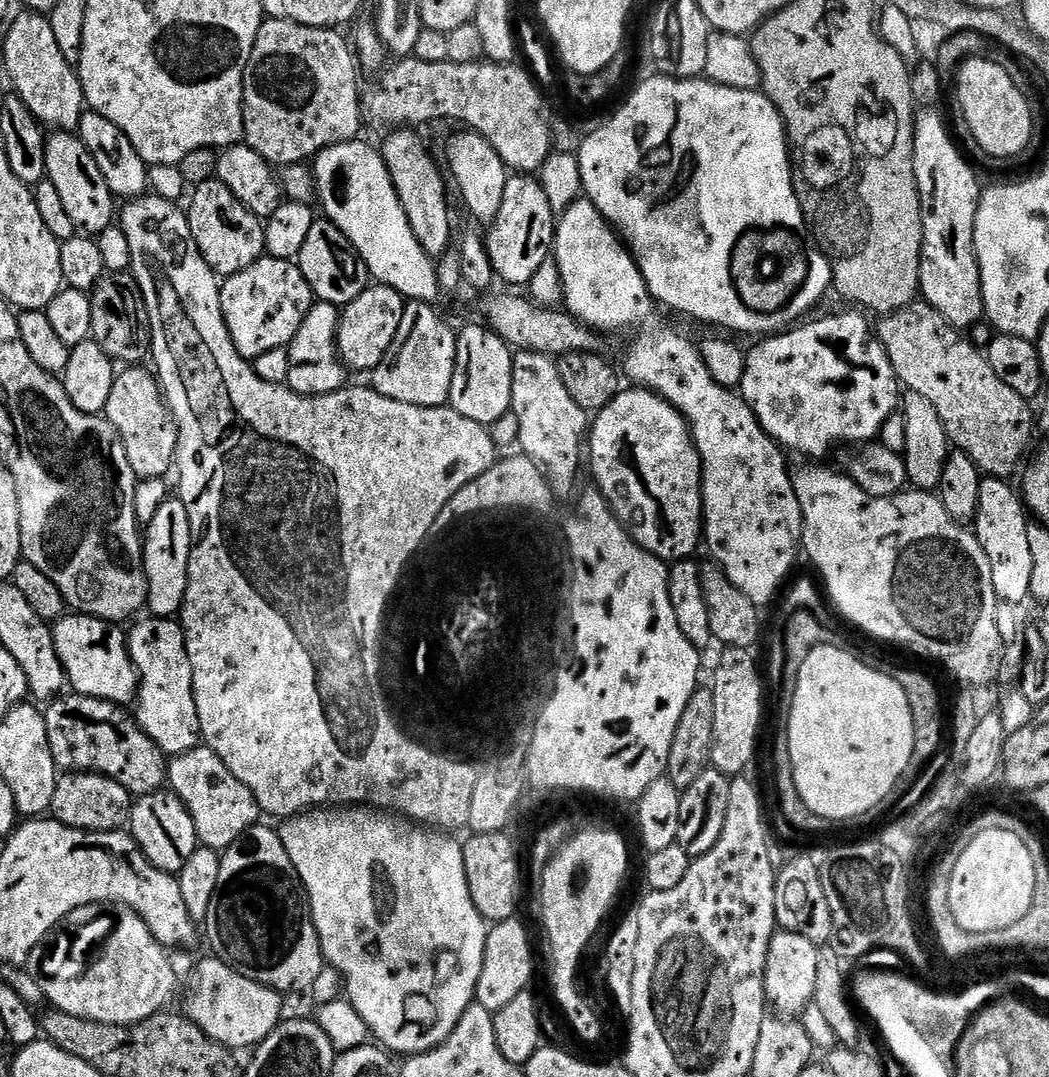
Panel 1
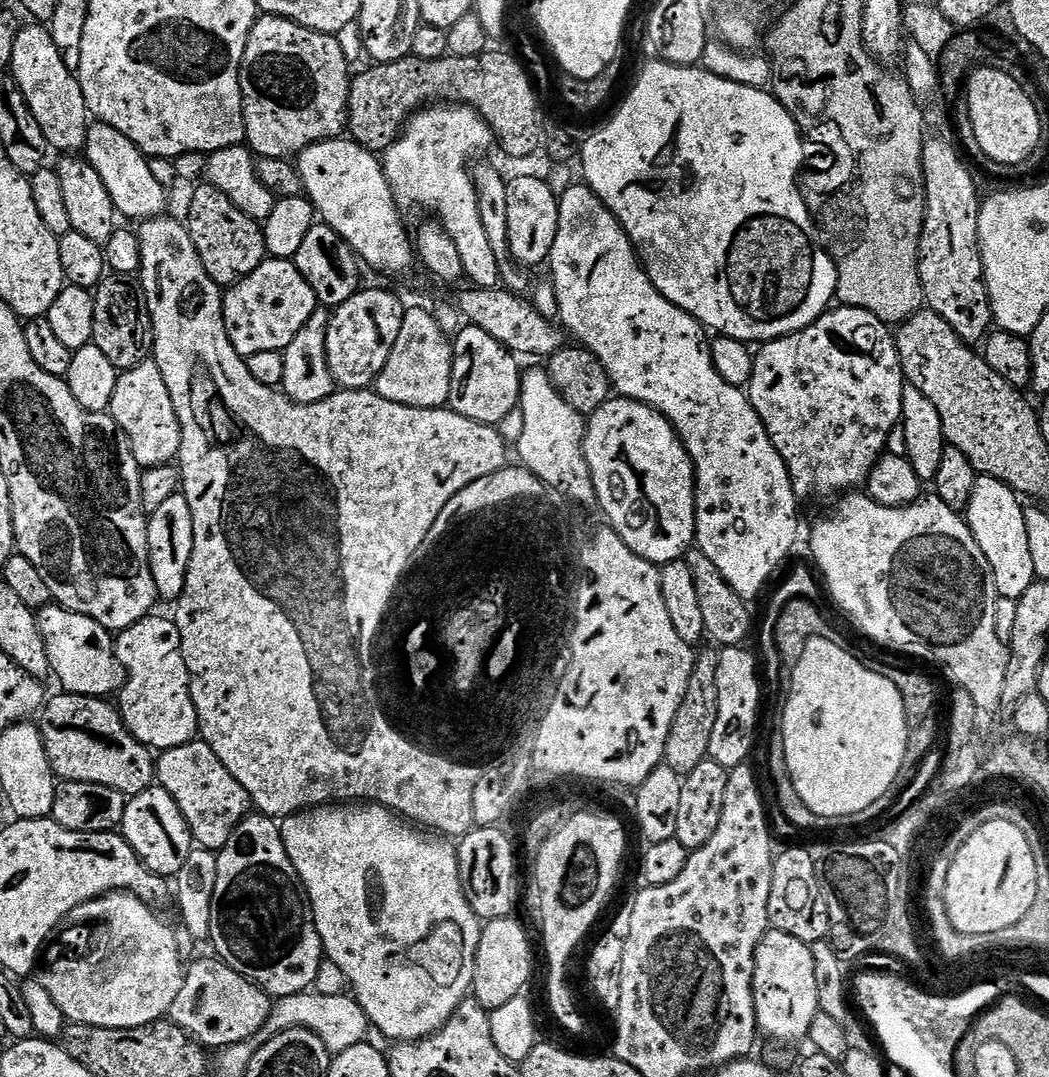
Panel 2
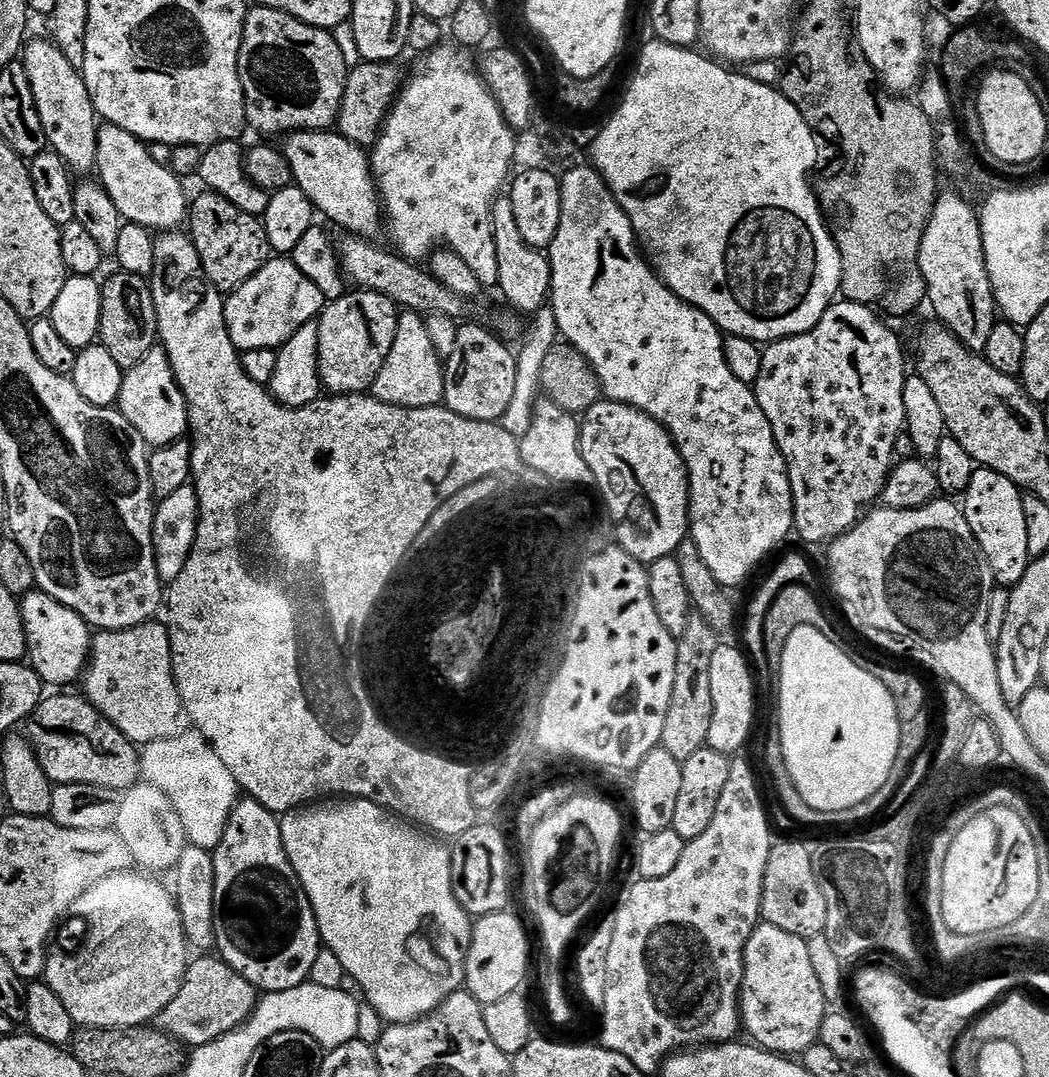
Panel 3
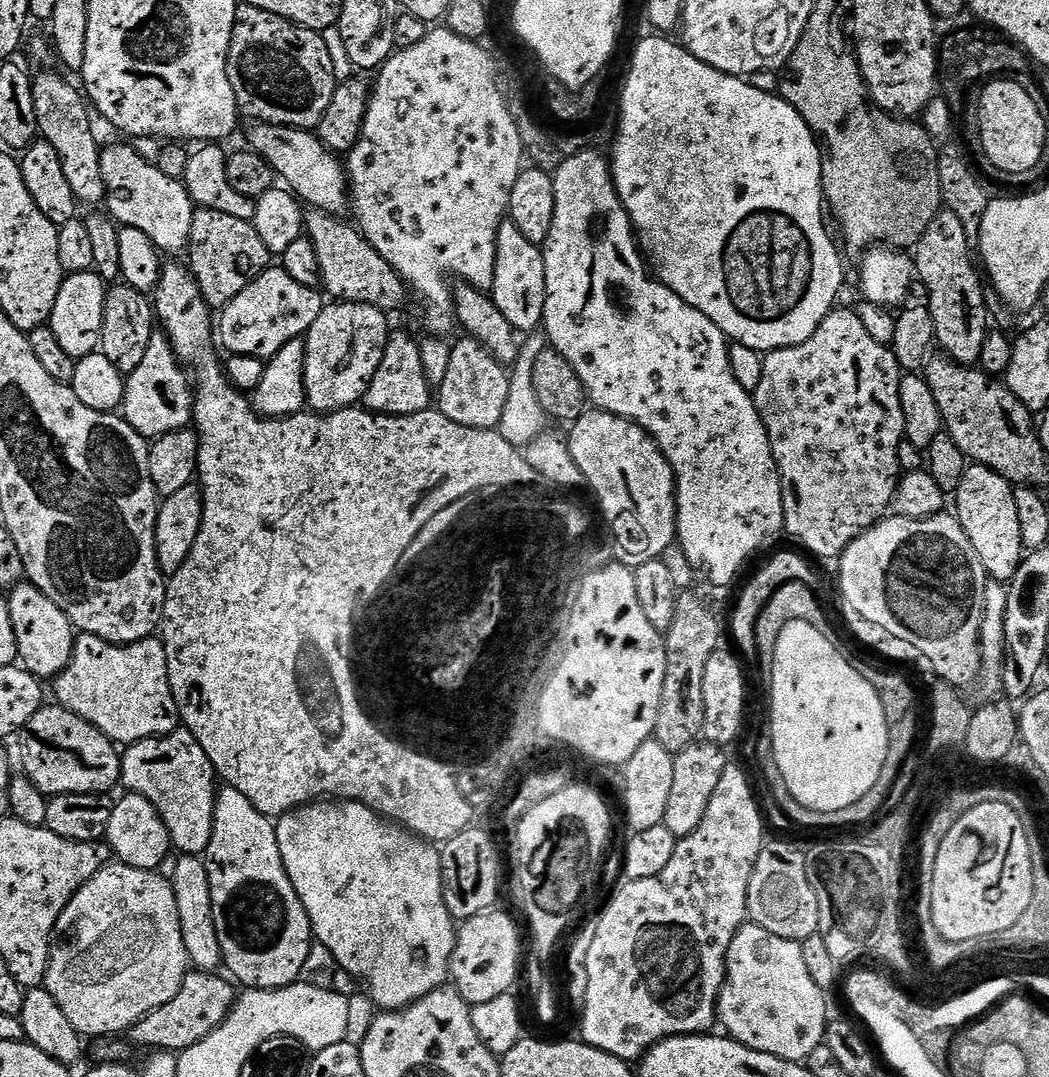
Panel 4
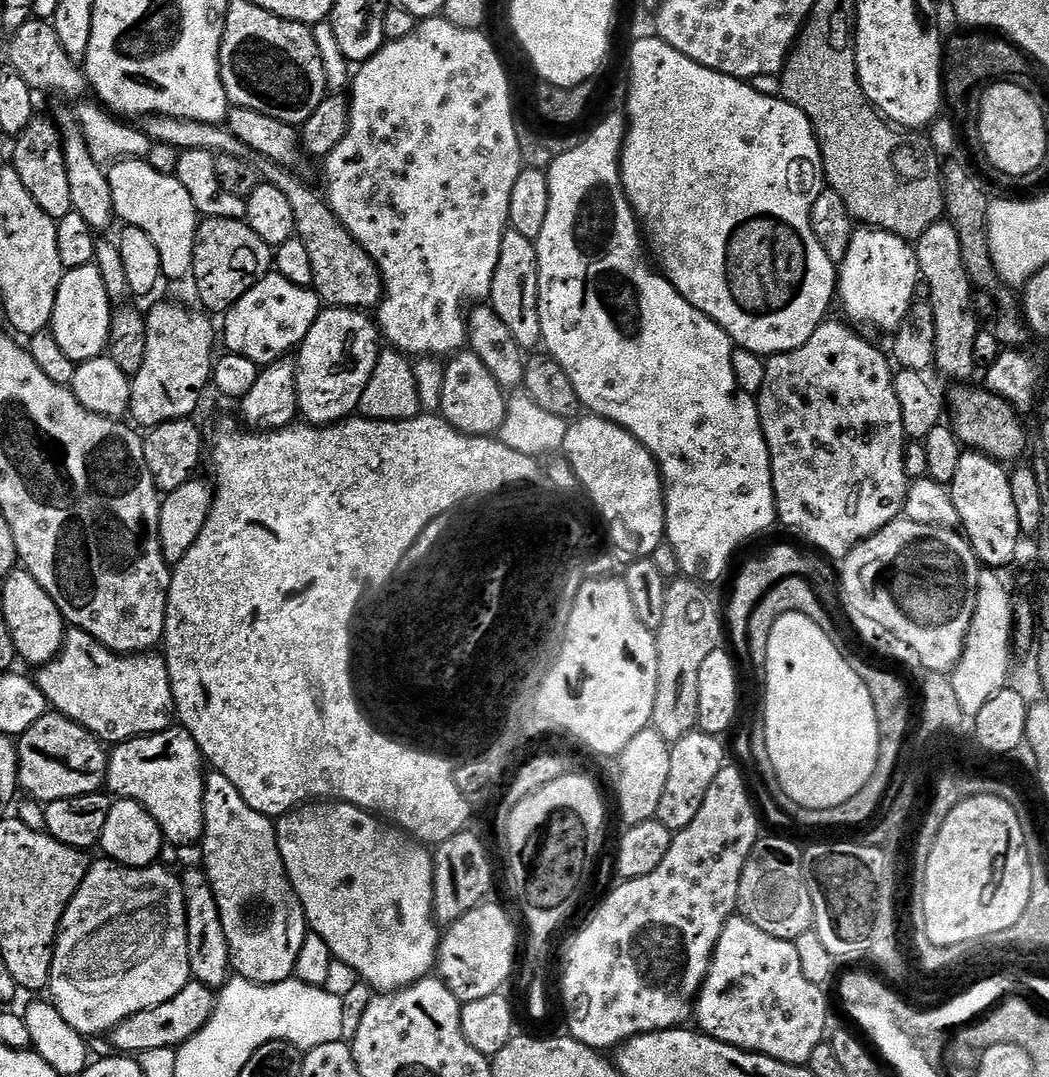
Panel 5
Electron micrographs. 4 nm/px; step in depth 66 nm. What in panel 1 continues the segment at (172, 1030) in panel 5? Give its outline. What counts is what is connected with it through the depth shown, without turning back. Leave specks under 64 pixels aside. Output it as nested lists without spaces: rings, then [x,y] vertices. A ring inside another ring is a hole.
[[[215,958],[207,959],[197,966],[196,973],[192,976],[188,1001],[185,1002],[183,1011],[210,1040],[218,1042],[222,1047],[229,1050],[255,1049],[282,1022],[285,997],[265,984],[238,974],[238,970],[226,966],[226,962]]]

